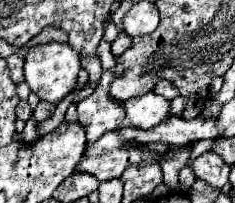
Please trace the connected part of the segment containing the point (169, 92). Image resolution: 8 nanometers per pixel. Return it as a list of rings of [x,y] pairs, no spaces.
[[[158,81],[158,85],[154,87],[154,93],[166,97],[166,99],[174,99],[178,97],[178,89],[170,83],[170,81]]]

